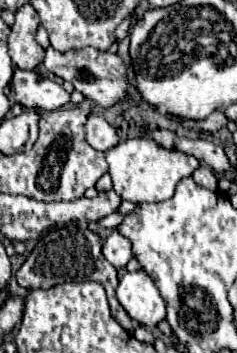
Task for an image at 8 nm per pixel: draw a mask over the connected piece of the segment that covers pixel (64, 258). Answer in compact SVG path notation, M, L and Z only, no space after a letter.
M74 223L52 227L46 235L42 235L42 239L36 243L32 253L24 261L24 265L18 269L16 281L24 289L50 289L50 287L54 287L58 283L68 283L68 281L96 281L106 289L112 317L128 333L134 333L134 321L128 317L128 313L124 311L124 307L120 305L120 301L114 295L116 285L118 285L116 269L104 259L102 239L90 229L80 229Z

